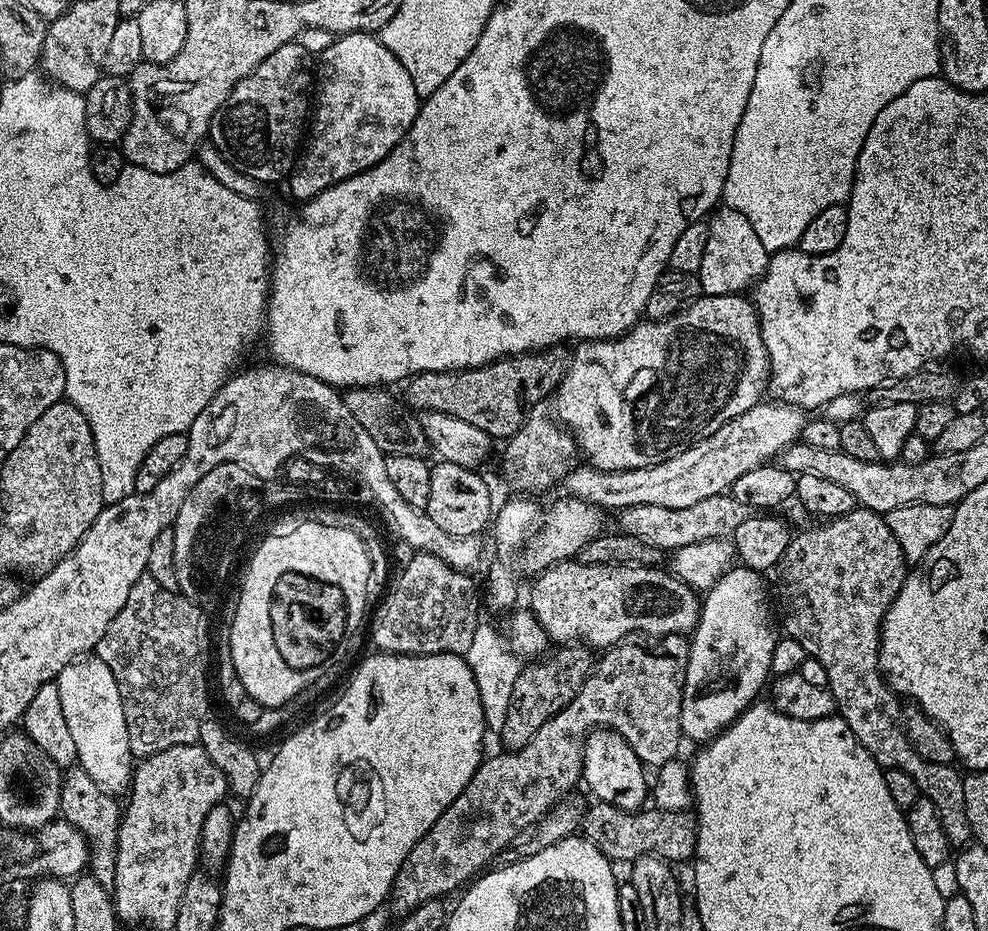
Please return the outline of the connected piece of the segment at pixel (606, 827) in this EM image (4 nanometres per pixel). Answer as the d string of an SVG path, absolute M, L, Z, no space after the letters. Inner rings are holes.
M595 801L585 809L581 820L582 834L613 862L631 863L638 857L657 856L669 863L678 864L695 857L697 844L697 818L691 809L664 811L655 806L646 806L636 812L619 810L609 803Z

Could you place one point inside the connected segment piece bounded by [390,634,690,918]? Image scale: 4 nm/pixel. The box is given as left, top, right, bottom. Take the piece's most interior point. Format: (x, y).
(636, 689)

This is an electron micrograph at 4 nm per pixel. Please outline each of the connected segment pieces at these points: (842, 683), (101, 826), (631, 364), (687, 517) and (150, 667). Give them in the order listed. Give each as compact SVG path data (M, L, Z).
M857 506L846 514L817 524L820 524L817 528L797 531L786 546L786 554L782 554L782 558L778 558L778 562L770 569L770 592L774 597L779 623L780 620L784 623L783 635L798 642L805 657L822 662L828 679L827 688L834 694L838 715L844 719L846 726L850 726L854 738L858 738L874 762L878 762L883 769L906 770L906 774L918 782L920 793L934 802L938 818L942 818L942 830L946 830L946 838L950 838L953 846L967 845L972 840L972 831L970 818L966 818L966 798L962 798L964 776L961 769L951 764L926 762L926 758L918 754L904 733L901 697L893 692L880 670L880 627L888 607L894 598L898 598L898 590L902 590L904 577L910 571L902 554L902 546L898 546L898 538L890 534L887 519L869 508Z
M73 766L63 773L59 815L88 839L87 871L107 889L111 889L116 873L116 843L122 815L121 801L116 800L119 799L113 793L102 790L102 786L98 786L98 782L94 782L94 778L90 778L90 774L79 766Z
M702 294L670 318L644 318L613 340L586 340L577 343L575 348L576 353L571 353L568 369L554 393L554 412L572 433L583 459L602 471L652 467L674 458L726 421L761 403L768 387L770 362L760 333L760 316L744 294Z
M731 494L705 498L695 506L682 506L682 510L670 510L666 506L630 506L619 509L619 531L630 534L652 548L661 550L675 550L682 546L694 546L694 542L707 540L723 540L731 538L734 530L746 522L750 509L742 506Z
M145 574L142 578L138 578L138 582L134 582L134 586L130 586L130 594L126 597L126 606L122 606L122 610L118 610L118 614L110 622L106 634L97 642L94 649L95 655L100 656L102 662L106 662L106 666L110 666L110 674L114 674L114 682L118 682L118 694L122 694L122 714L126 714L126 734L130 738L130 750L133 757L153 756L170 746L186 746L187 744L194 744L199 741L202 726L210 716L210 712L208 712L210 632L208 636L207 619L209 620L209 617L203 608L200 608L194 602L190 602L186 597L181 596L179 592L171 592L162 586L158 586L158 582L154 582L152 576Z

